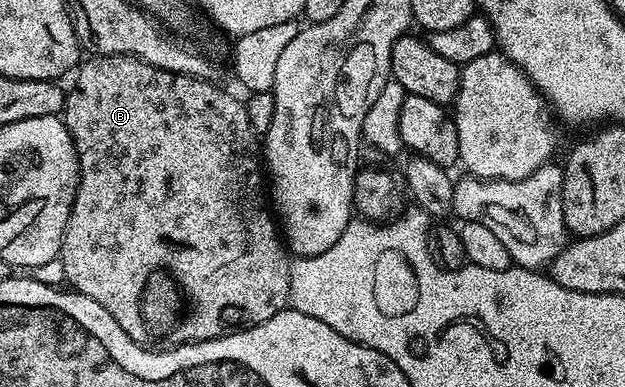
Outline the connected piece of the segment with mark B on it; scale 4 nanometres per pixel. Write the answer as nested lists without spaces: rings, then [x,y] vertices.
[[[102,54],[88,60],[80,63],[75,74],[77,79],[74,80],[73,87],[68,87],[63,111],[63,121],[67,132],[71,132],[81,173],[81,179],[77,182],[77,195],[61,241],[59,257],[63,264],[65,282],[76,293],[95,300],[95,304],[103,304],[103,308],[115,316],[115,324],[119,324],[119,328],[123,328],[131,340],[143,347],[158,350],[173,350],[188,342],[206,342],[238,330],[246,330],[248,326],[258,326],[271,320],[271,316],[286,309],[289,306],[291,254],[267,205],[263,150],[259,145],[259,135],[251,128],[251,120],[247,120],[245,102],[228,94],[217,82],[204,82],[202,78],[167,72],[135,56]]]

